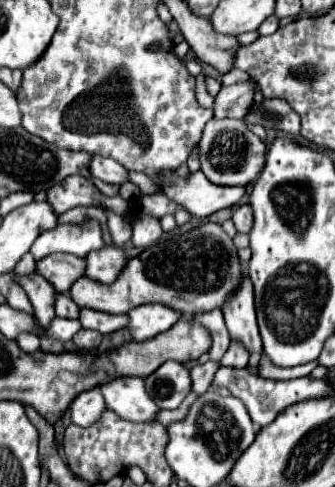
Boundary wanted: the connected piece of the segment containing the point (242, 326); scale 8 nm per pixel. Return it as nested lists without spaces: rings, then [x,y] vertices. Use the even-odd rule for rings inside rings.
[[[248,277],[238,287],[238,291],[230,297],[230,301],[226,301],[222,313],[232,341],[244,345],[248,353],[262,353],[262,341],[260,341],[256,311],[254,311],[254,293]]]

